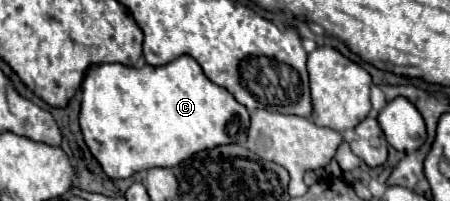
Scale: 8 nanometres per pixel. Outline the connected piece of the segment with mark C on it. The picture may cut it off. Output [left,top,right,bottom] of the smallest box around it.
[81,56,249,178]

